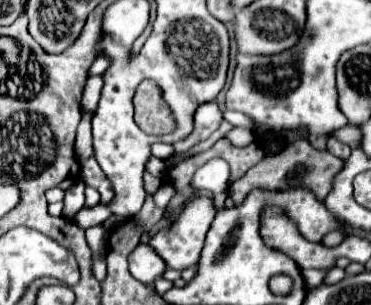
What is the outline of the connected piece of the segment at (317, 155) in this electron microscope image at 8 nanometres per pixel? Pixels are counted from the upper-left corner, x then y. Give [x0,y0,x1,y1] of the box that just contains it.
[229,141,345,203]

